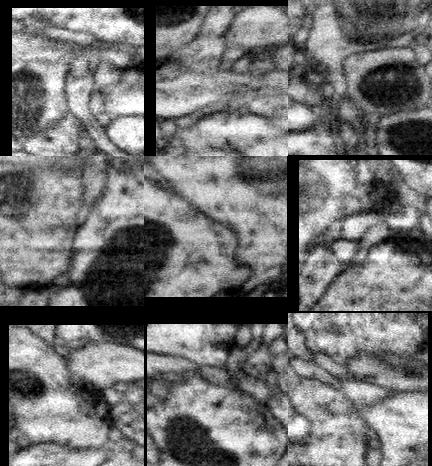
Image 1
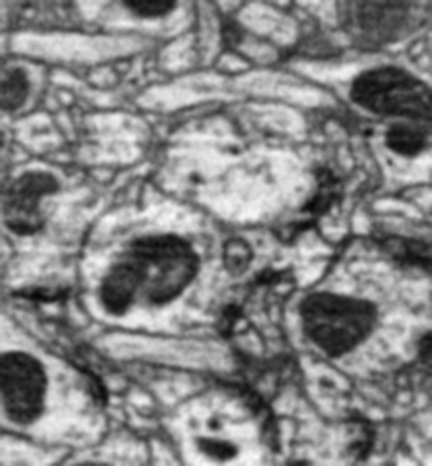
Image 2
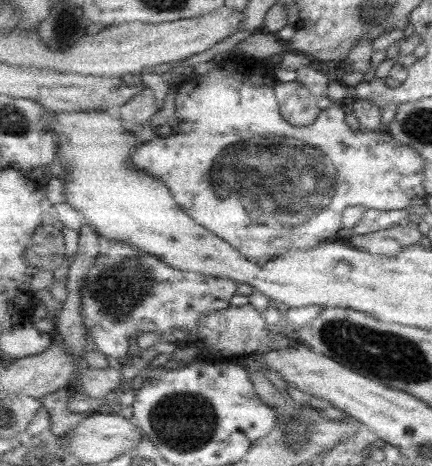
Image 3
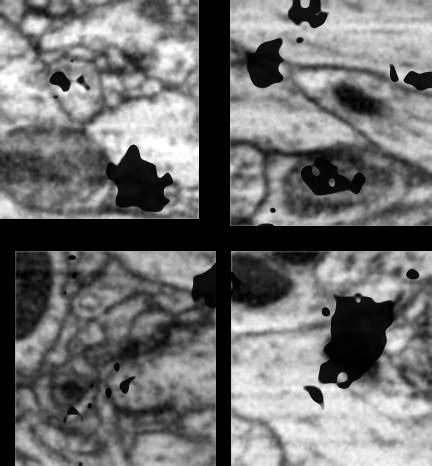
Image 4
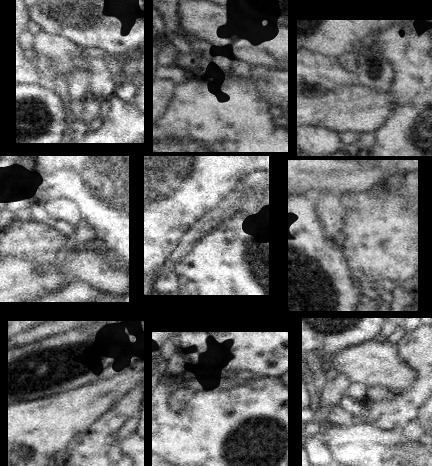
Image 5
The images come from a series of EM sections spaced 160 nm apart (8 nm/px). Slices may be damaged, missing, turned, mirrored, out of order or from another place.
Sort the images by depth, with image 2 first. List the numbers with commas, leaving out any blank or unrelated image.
2, 1, 5, 3, 4

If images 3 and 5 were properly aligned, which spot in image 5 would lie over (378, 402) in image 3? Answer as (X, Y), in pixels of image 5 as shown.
(60, 412)

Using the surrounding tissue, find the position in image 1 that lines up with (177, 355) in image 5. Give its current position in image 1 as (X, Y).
(264, 346)

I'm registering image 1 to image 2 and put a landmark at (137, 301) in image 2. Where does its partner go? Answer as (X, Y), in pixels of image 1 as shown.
(137, 296)

